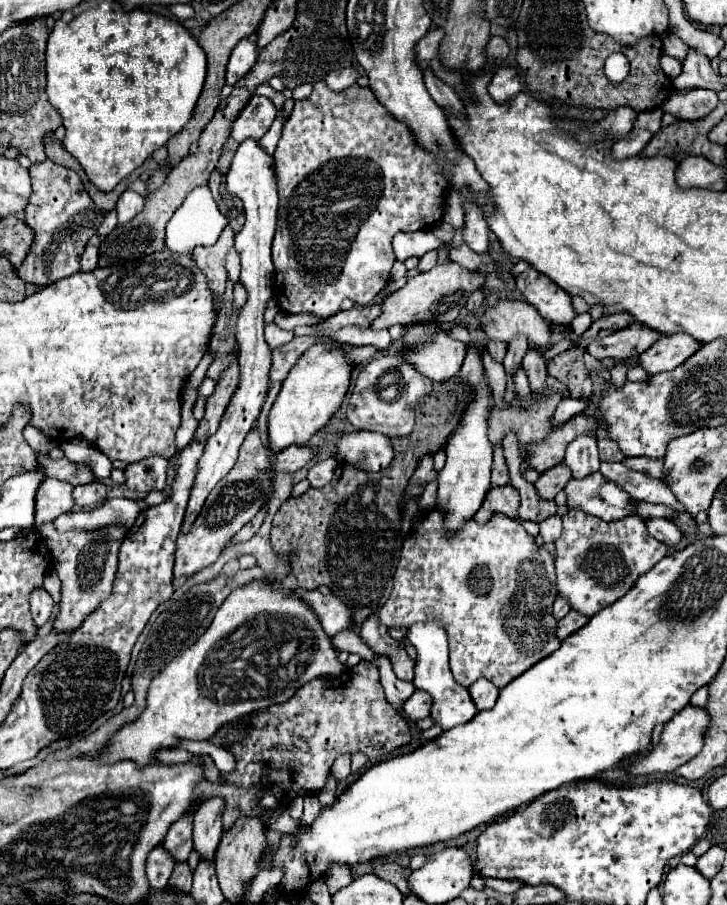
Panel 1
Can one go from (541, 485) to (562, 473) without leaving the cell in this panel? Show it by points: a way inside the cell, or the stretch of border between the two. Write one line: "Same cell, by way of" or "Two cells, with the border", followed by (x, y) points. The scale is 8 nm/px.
Same cell, by way of (552, 480)

